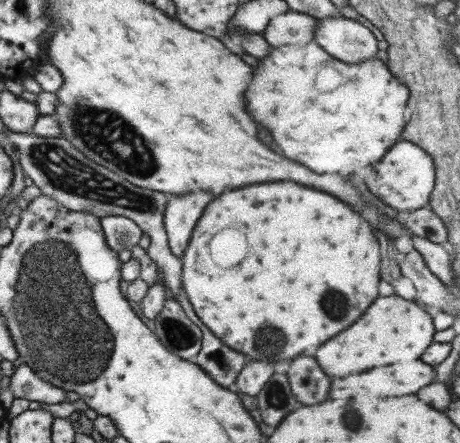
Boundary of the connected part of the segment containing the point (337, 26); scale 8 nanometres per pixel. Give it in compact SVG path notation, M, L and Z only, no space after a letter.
M316 18L314 40L334 58L358 64L378 54L378 39L362 23L342 18Z

